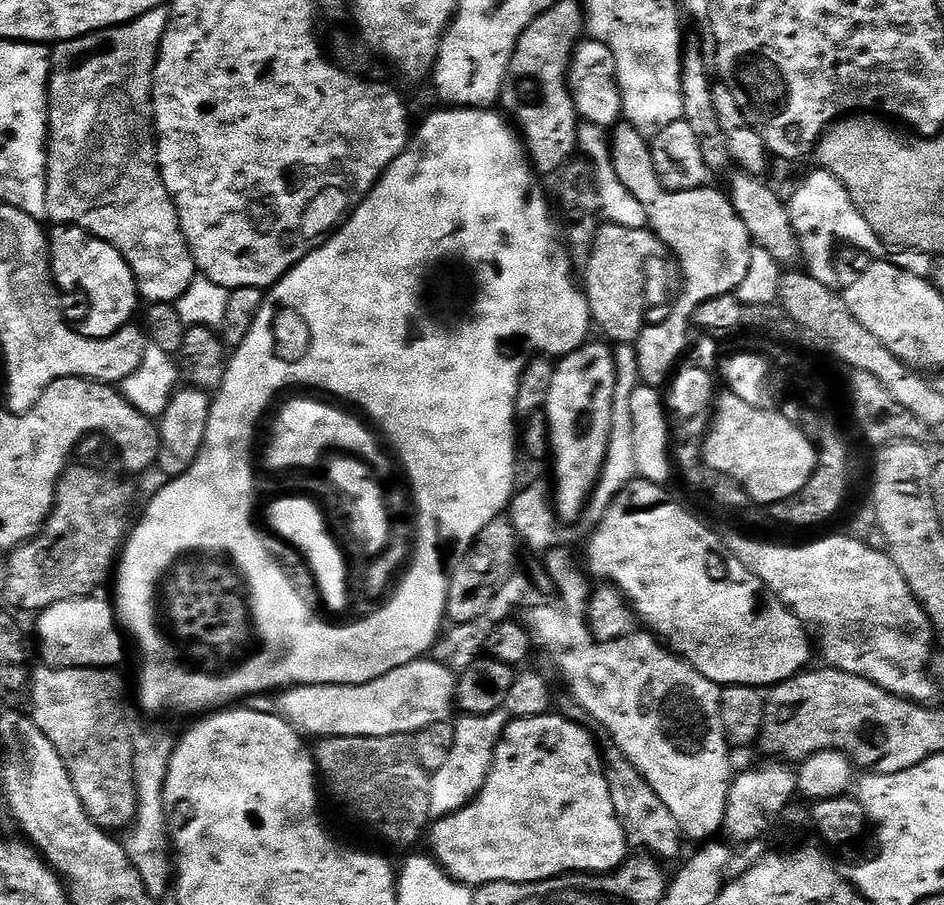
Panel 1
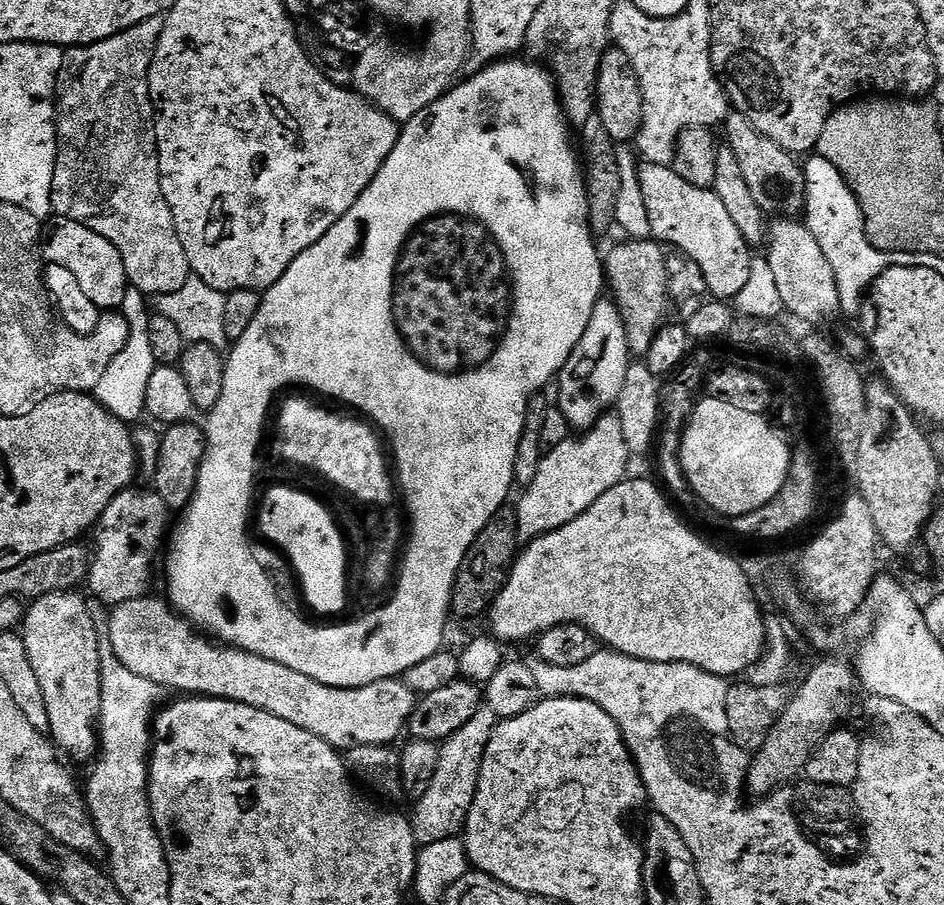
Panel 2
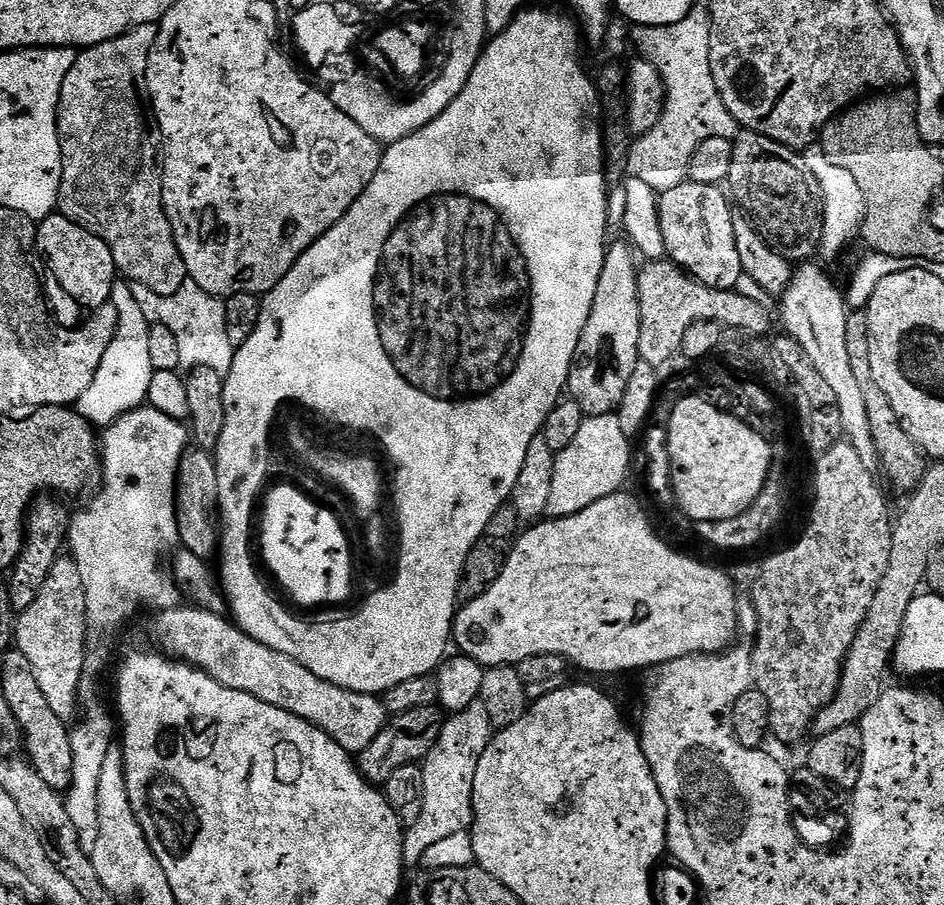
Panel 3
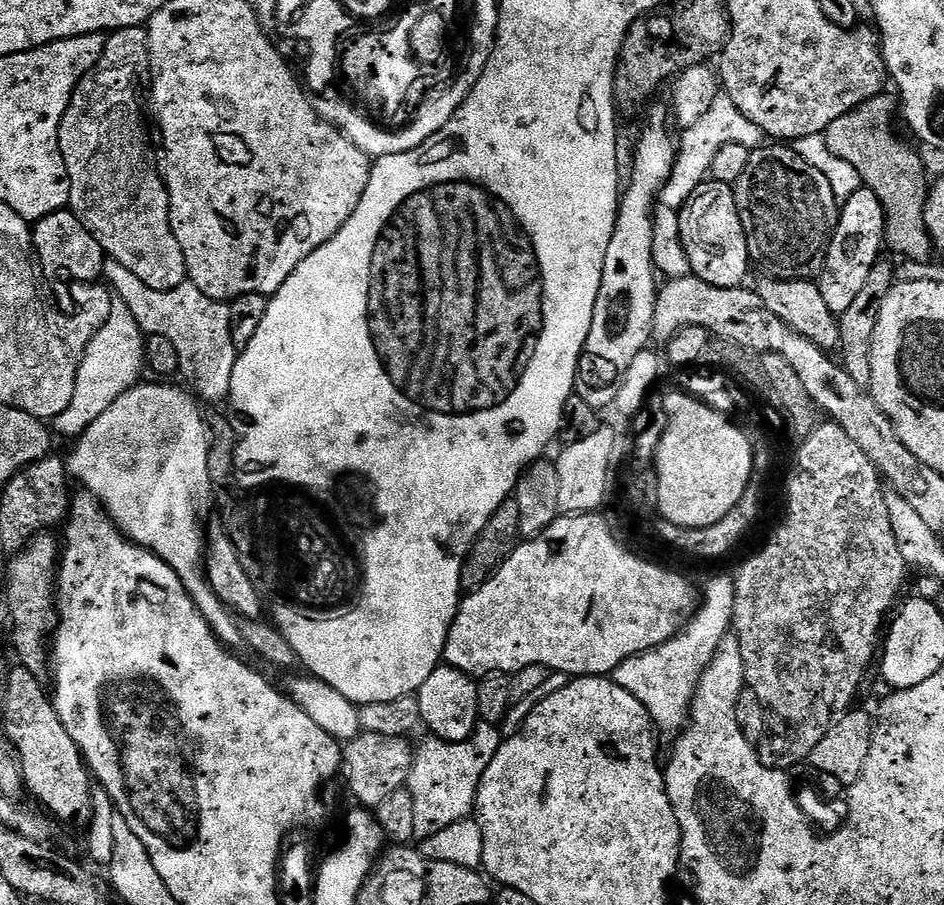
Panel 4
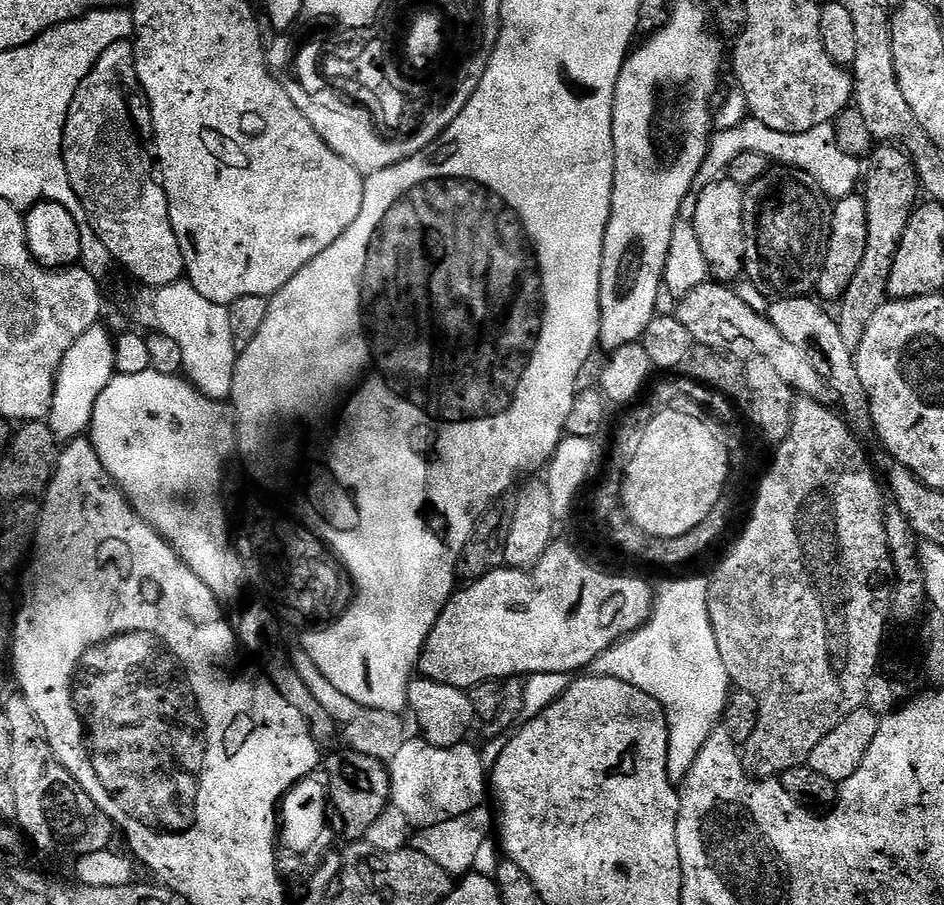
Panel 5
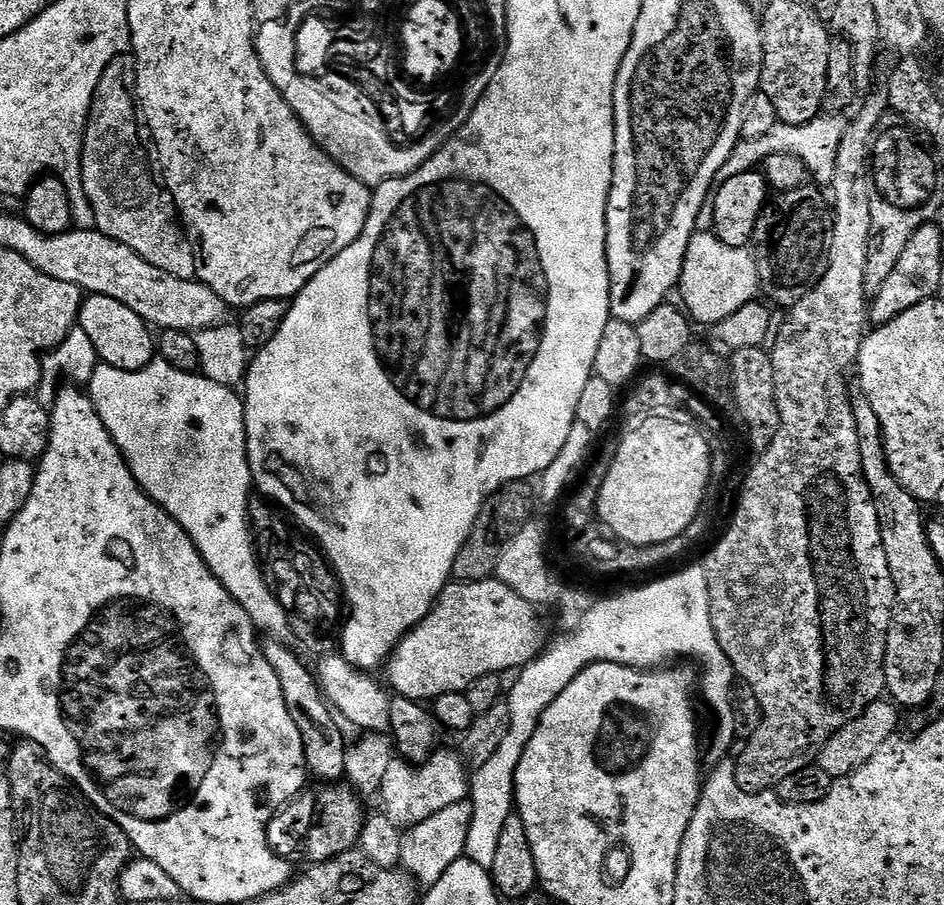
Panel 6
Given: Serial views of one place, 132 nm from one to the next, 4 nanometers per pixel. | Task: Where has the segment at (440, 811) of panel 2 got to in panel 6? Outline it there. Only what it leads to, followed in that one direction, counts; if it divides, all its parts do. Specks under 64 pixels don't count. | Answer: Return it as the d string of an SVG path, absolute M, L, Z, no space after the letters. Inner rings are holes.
M433 751L422 764L413 766L407 762L394 762L386 770L378 800L384 803L383 815L388 816L397 828L413 828L418 822L426 822L426 818L438 814L438 810L446 810L446 806L462 804L469 799L469 769L457 755L440 751Z

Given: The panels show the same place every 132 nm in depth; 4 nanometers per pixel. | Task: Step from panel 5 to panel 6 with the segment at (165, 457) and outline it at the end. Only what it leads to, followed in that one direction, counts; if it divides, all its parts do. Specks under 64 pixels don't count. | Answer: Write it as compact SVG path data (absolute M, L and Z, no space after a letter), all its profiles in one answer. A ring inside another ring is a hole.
M159 358L154 359L151 364L146 365L144 369L140 369L137 372L123 372L120 369L112 368L108 364L97 363L96 369L93 370L92 380L86 385L86 392L87 395L91 396L92 404L96 407L96 413L102 418L106 430L114 438L118 450L124 455L124 460L128 463L128 469L132 471L134 478L140 483L140 488L143 492L158 507L166 510L166 514L170 514L174 518L174 522L178 522L178 526L182 526L182 530L186 530L186 534L190 534L190 538L200 552L200 557L206 562L206 566L216 575L216 580L222 582L222 586L231 594L234 602L238 602L238 606L242 606L242 610L246 610L246 614L252 619L252 625L261 633L269 632L272 635L269 637L283 637L280 635L289 631L288 615L284 607L280 605L279 600L277 600L276 593L272 591L261 565L258 563L258 557L248 526L248 502L254 485L252 483L252 471L248 465L244 401L241 393L236 388L227 388L218 382L208 380L202 374L174 370L174 366L170 366L165 360Z

